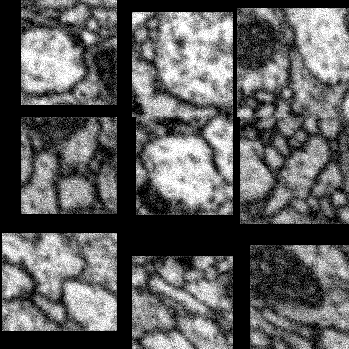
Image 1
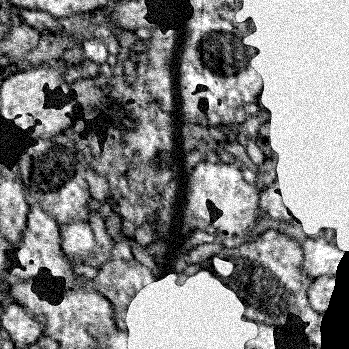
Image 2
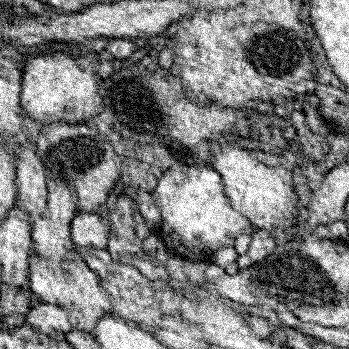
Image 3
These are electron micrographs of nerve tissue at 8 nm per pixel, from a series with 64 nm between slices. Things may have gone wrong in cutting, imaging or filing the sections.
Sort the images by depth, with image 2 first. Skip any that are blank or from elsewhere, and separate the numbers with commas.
2, 1, 3

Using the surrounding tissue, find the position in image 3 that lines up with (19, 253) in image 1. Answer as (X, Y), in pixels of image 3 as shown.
(54, 293)

